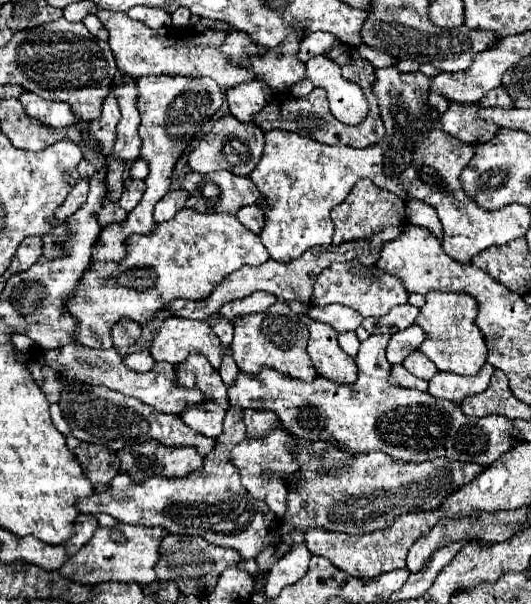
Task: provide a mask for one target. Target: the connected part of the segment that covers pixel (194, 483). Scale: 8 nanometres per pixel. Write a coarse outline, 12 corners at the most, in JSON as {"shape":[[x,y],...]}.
{"shape":[[229,407],[215,453],[185,479],[129,481],[79,501],[131,525],[235,547],[239,569],[279,521],[245,491],[229,451],[243,409]]}

